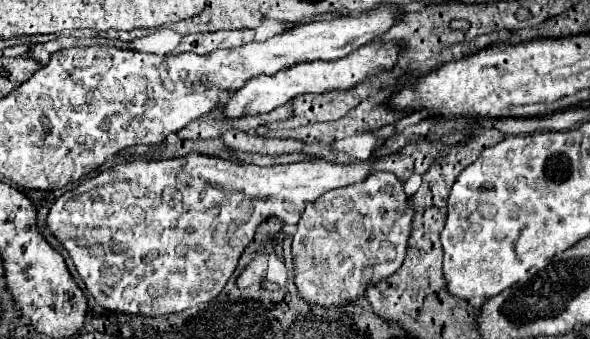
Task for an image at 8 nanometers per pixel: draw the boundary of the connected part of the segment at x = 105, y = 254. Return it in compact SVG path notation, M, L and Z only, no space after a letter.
M190 153L160 161L124 161L66 191L50 209L48 227L70 253L86 289L98 305L108 311L150 317L170 315L208 303L220 295L244 247L252 241L256 227L266 217L276 215L284 223L296 225L308 203L316 201L326 191L360 183L370 173L370 159L352 161L348 165L310 159L290 165L258 167Z

